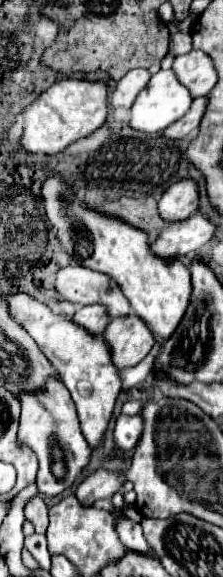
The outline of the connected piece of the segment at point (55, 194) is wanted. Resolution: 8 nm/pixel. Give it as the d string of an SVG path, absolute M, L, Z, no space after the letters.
M50 176L44 182L42 198L46 216L56 228L56 236L66 252L80 266L110 276L122 288L132 306L132 312L150 328L156 344L164 344L176 332L190 304L192 282L188 268L180 260L160 262L160 258L152 258L152 254L148 254L146 232L128 226L118 218L92 212L74 202L72 190L60 180L60 176Z

